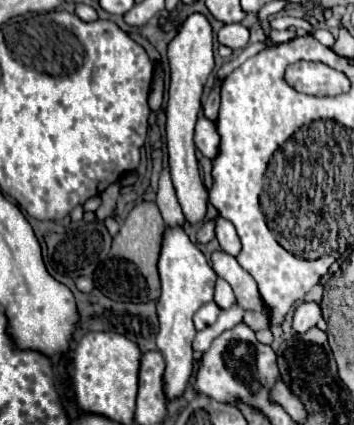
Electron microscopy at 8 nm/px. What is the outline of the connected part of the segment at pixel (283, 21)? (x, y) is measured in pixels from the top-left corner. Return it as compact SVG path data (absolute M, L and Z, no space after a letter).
M279 16L270 21L270 25L272 29L275 30L285 30L291 27L291 25L295 25L295 27L301 27L301 29L305 29L307 33L315 33L315 27L309 23L309 21L305 21L303 18L296 18L290 16Z

